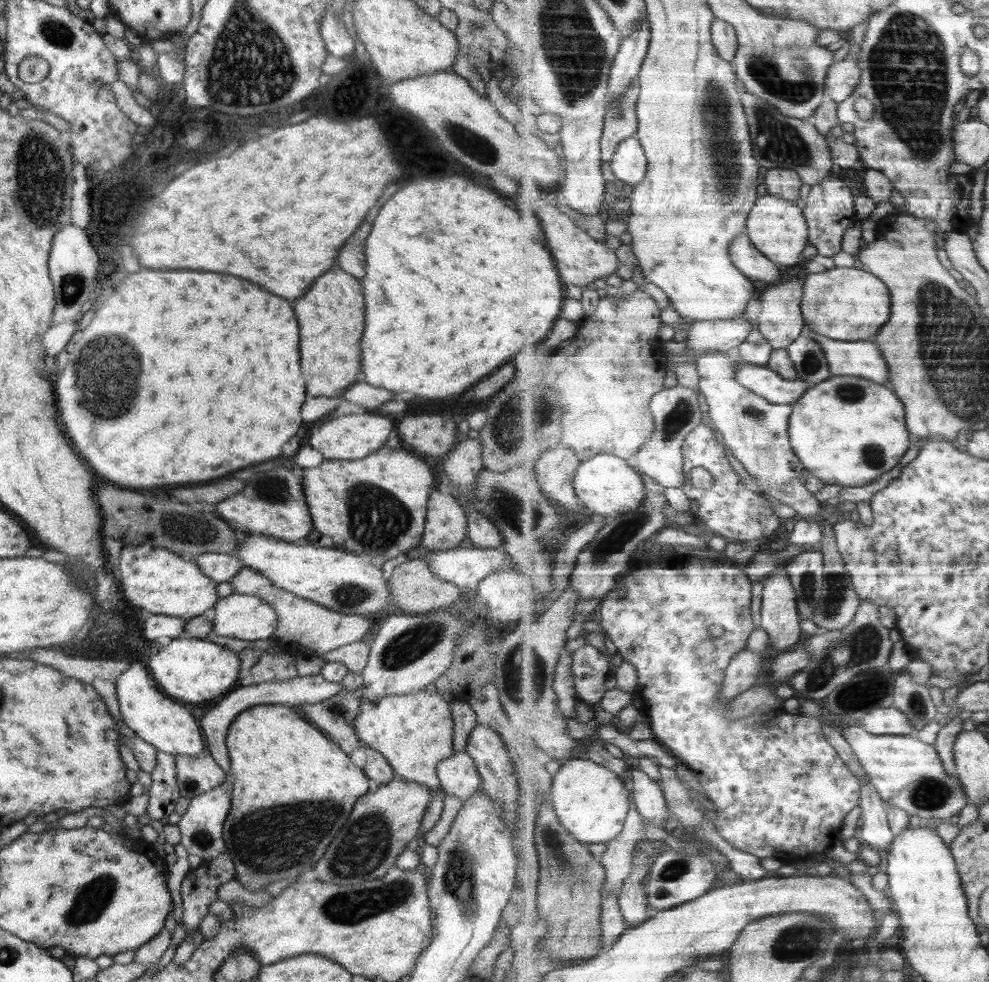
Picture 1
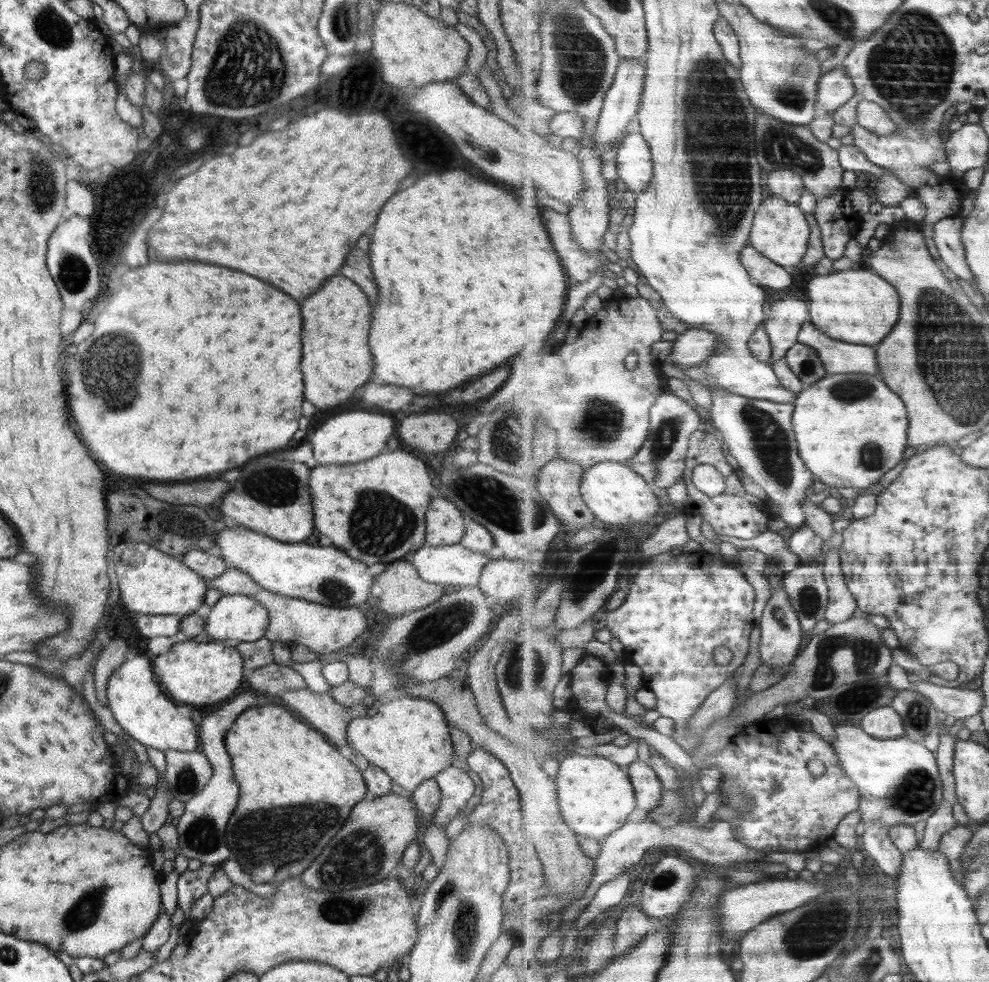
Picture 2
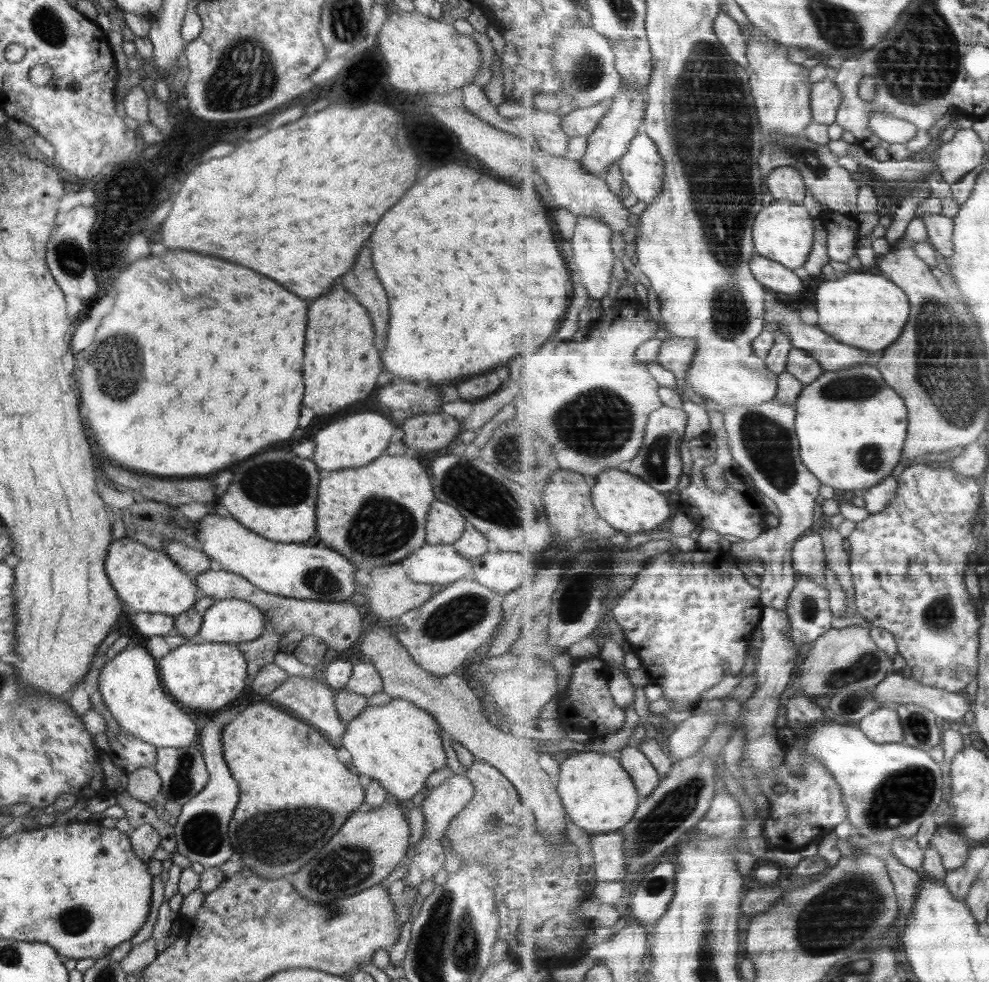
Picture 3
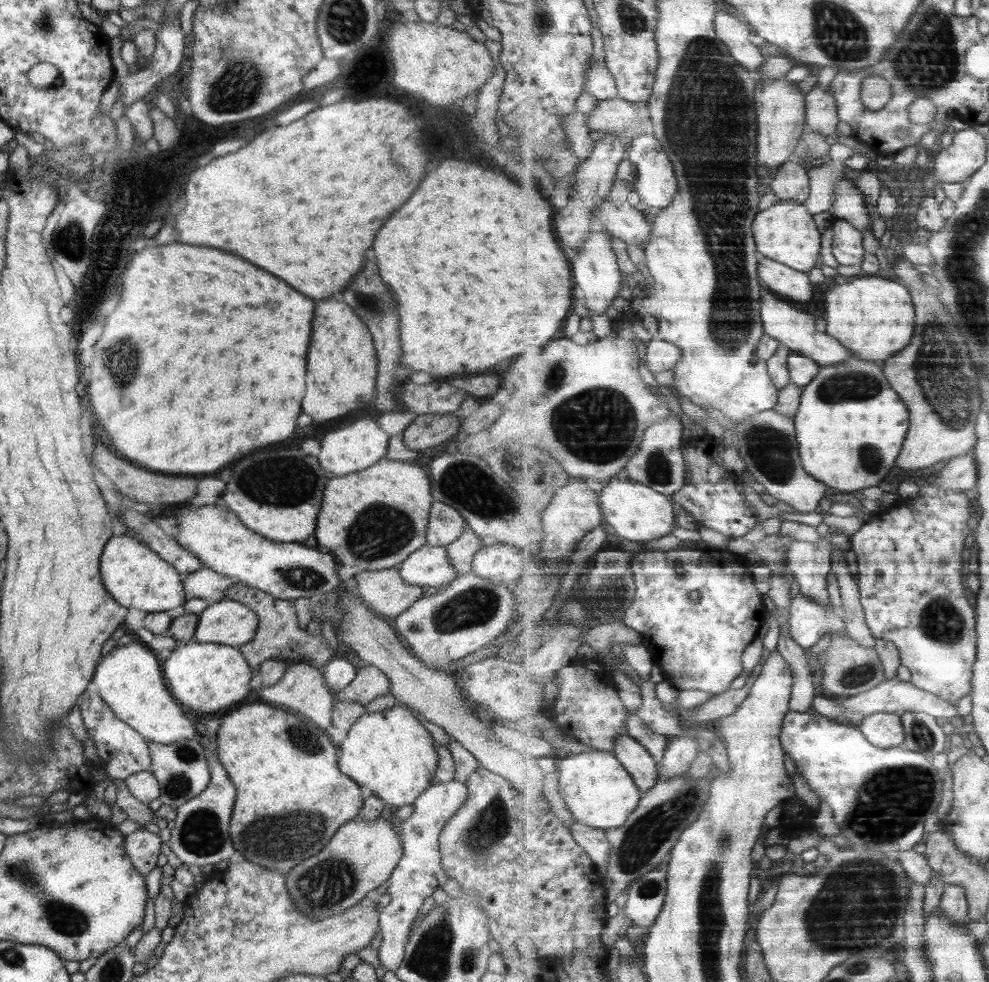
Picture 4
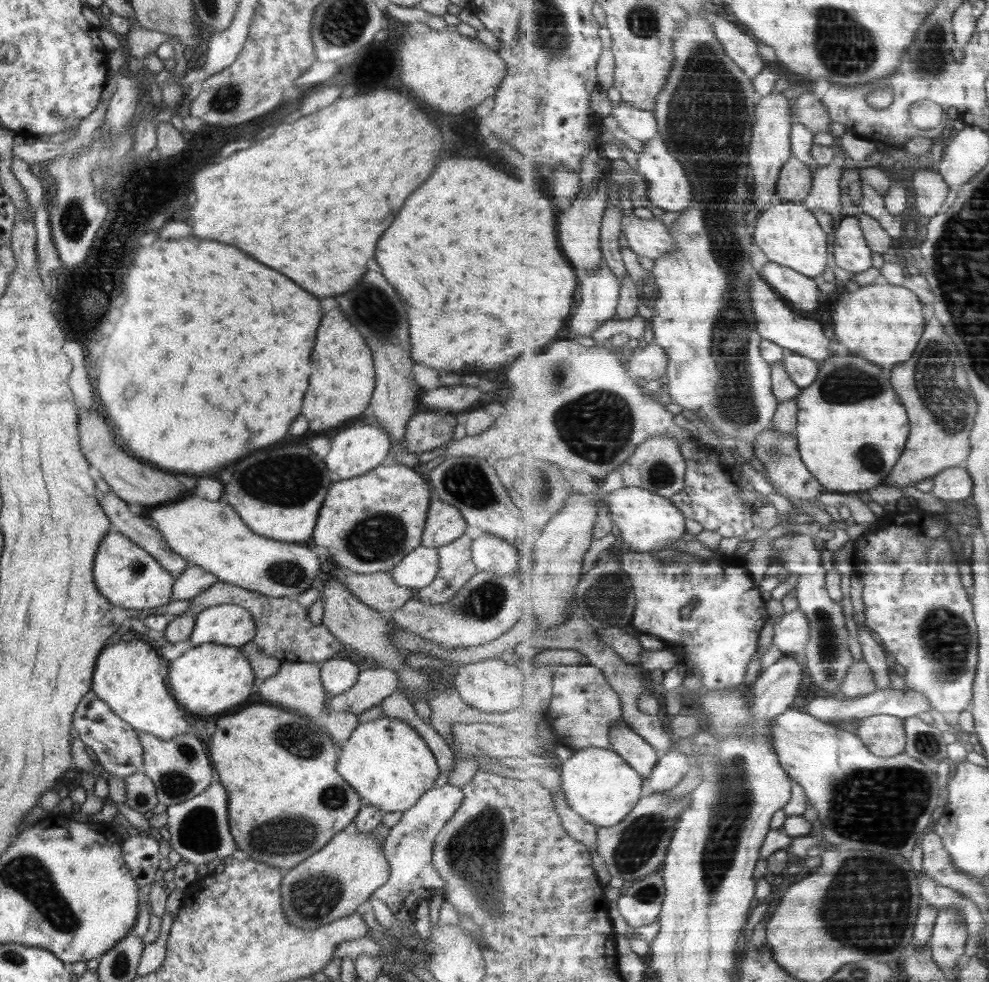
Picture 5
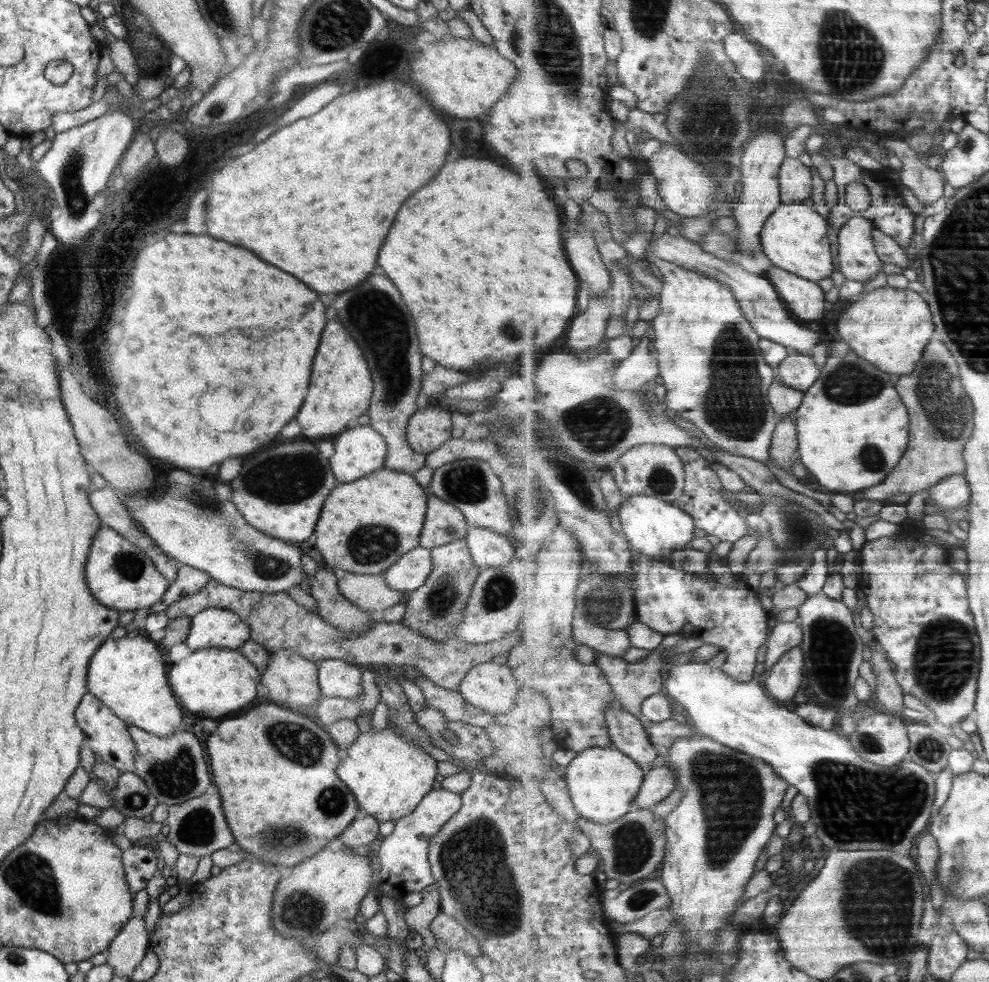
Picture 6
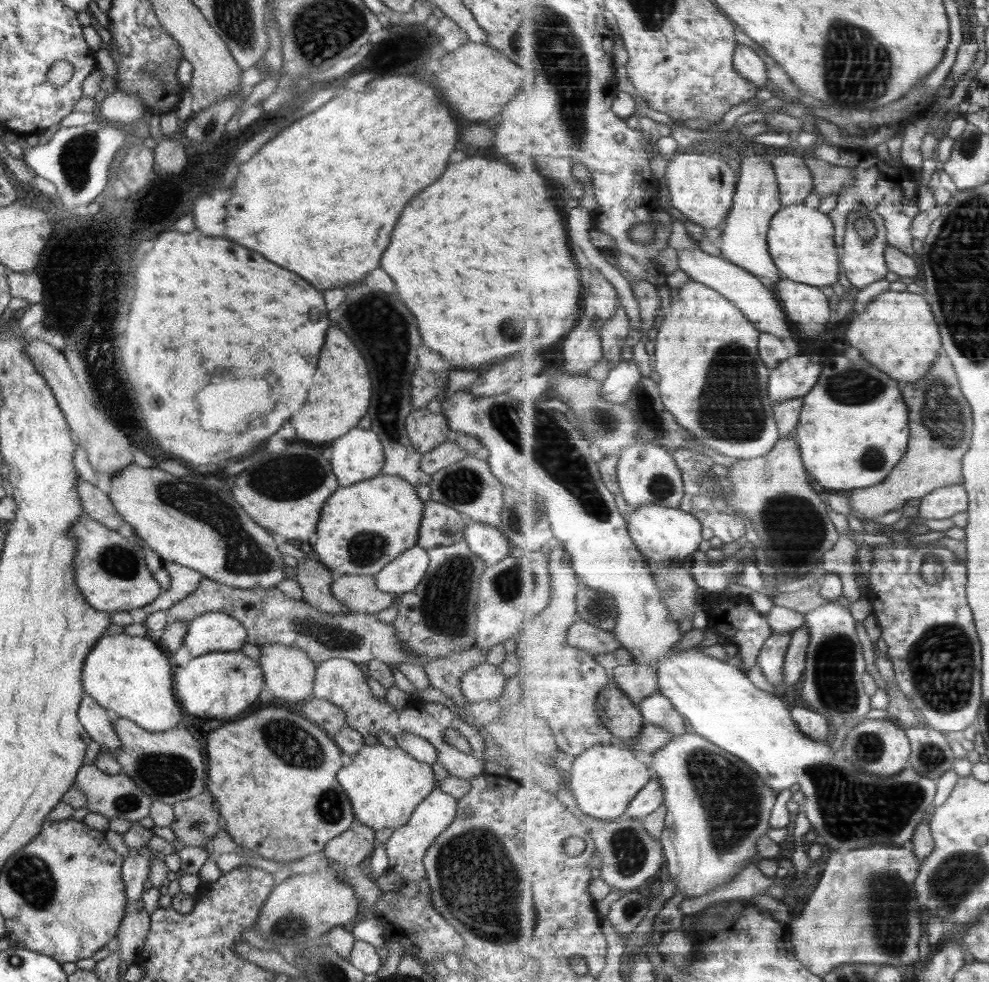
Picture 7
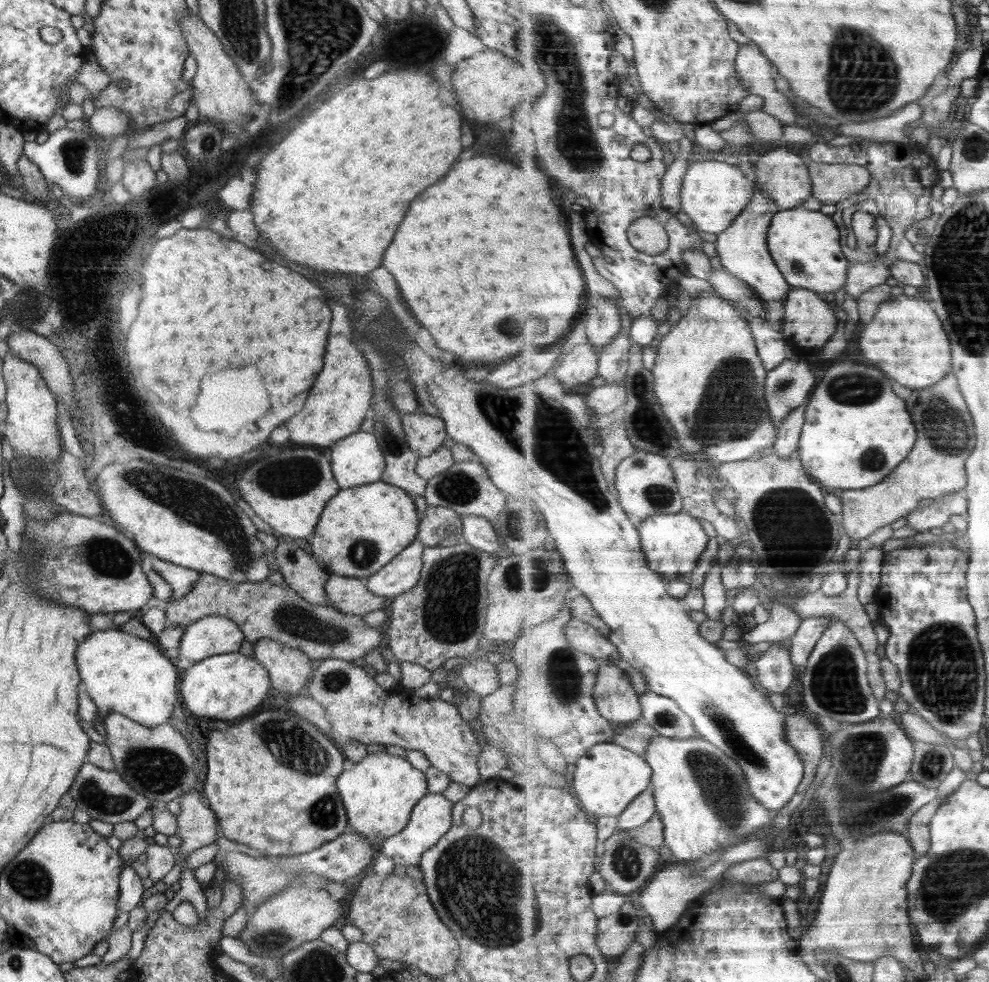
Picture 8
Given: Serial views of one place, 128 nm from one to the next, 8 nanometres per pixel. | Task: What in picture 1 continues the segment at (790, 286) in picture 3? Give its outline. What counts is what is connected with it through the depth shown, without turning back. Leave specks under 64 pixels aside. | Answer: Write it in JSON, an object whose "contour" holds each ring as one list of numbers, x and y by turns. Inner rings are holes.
{"contour":[[747,231,733,242,731,255,740,270,753,280,758,279,769,285,782,283,782,270,778,268,779,264,758,250]]}

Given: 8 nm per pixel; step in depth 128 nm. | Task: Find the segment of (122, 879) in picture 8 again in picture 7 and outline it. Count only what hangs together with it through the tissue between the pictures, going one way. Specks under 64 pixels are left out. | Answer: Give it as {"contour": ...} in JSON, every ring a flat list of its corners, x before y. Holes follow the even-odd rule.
{"contour":[[141,851,137,856,123,859,121,877,125,886,127,901,140,900,144,892,144,882,149,879,151,855]]}

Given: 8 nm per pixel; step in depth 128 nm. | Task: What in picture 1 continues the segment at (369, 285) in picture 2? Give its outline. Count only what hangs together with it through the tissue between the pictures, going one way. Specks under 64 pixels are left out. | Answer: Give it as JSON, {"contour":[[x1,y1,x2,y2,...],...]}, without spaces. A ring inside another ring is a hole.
{"contour":[[374,208,368,216,366,216,366,220,364,220,364,224,356,230,356,234,352,236,352,240,348,240,348,244,344,244,344,248,340,250,340,256,338,256,338,266,344,270,344,272,348,272,348,274,352,274,354,278,358,278,358,280,362,280,364,278,364,242,366,242,366,238,368,238,368,234,370,234,370,228,372,228,372,224,374,224,374,218,376,218,376,214,378,214,378,208]]}

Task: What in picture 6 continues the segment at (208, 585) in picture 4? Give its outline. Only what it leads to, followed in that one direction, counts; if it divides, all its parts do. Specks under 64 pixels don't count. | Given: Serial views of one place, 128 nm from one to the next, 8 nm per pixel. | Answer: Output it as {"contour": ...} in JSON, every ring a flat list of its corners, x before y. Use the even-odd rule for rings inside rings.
{"contour":[[177,564,176,578,169,584,161,601,171,605,182,597,196,594,204,585,212,579,209,574,186,564]]}

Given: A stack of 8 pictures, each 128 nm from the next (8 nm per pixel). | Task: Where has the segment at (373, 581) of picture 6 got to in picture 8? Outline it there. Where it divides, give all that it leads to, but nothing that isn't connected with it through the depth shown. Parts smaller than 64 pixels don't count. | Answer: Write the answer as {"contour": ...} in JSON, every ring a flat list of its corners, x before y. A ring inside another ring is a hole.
{"contour":[[331,573,325,584,327,600,344,614,363,616,367,612,381,609,386,597,372,594,365,583,363,579]]}

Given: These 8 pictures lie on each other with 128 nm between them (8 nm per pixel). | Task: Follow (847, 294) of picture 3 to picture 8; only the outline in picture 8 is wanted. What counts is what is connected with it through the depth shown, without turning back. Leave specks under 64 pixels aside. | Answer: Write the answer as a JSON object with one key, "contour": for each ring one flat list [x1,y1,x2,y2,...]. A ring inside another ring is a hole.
{"contour":[[901,295,880,304,874,322,860,336,864,354,900,384,922,390,942,382,952,372,952,341,944,322,928,300]]}

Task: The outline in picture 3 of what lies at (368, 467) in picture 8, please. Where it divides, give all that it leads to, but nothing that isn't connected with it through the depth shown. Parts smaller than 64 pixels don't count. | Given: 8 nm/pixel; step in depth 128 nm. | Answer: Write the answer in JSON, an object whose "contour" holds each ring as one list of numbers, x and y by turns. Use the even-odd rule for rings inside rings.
{"contour":[[362,412,362,414,350,414,344,416,326,428,322,428,314,436,316,452,314,452,314,464,322,470,340,470,340,468,358,468,370,464,375,458,382,456,382,452,388,448,389,442,394,438,395,428,390,424,386,414,374,414,374,412]]}

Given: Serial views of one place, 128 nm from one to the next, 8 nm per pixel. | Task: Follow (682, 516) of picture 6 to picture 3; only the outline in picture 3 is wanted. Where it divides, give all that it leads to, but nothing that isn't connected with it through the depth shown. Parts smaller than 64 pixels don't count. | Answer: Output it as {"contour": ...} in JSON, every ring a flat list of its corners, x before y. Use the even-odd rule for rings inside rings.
{"contour":[[610,468,594,479,594,500,598,512,619,531,633,536,638,533,650,533,660,529,662,524,672,518,672,504,663,492,648,484,639,476,618,468]]}

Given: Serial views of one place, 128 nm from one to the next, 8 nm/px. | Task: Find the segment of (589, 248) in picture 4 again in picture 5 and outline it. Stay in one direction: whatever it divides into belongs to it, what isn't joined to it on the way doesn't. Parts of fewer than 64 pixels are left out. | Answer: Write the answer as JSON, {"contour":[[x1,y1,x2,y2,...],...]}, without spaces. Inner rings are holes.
{"contour":[[606,262,599,270,582,273,581,281,582,302,570,321,569,330,590,337,610,319,616,318,622,281]]}

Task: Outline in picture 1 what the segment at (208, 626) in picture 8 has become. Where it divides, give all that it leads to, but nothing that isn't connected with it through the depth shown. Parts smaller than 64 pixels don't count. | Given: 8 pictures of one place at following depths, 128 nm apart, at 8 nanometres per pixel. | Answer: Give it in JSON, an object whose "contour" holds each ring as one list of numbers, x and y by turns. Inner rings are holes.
{"contour":[[232,593,213,606,214,634,244,641,268,640,278,628,276,611,261,598]]}

